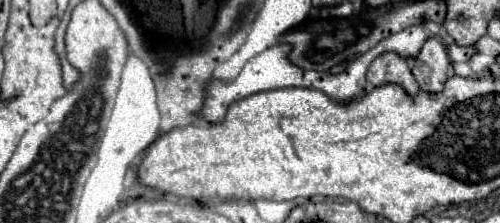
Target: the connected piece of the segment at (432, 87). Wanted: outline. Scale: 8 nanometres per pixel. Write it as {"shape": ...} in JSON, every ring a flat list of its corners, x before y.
{"shape":[[432,36,424,42,420,54,416,56,412,74,424,92,440,92,448,78,448,66,450,58,444,42,438,36]]}

